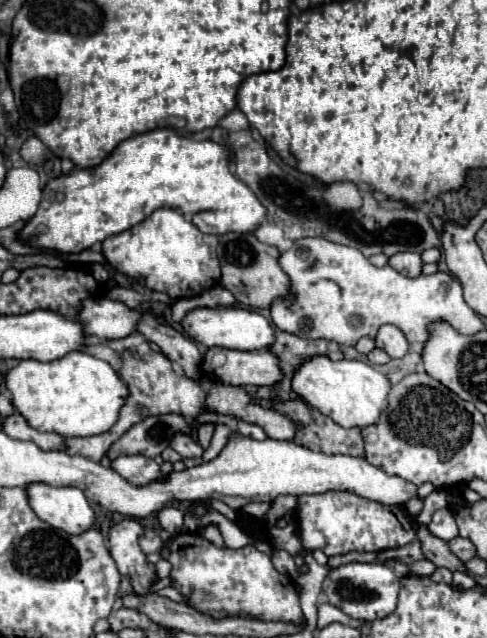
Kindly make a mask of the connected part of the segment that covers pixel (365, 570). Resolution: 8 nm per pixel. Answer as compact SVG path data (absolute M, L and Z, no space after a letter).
M348 563L328 573L322 583L322 591L328 597L328 603L346 615L362 621L374 621L390 615L396 609L400 579L394 575L392 567L384 563Z

